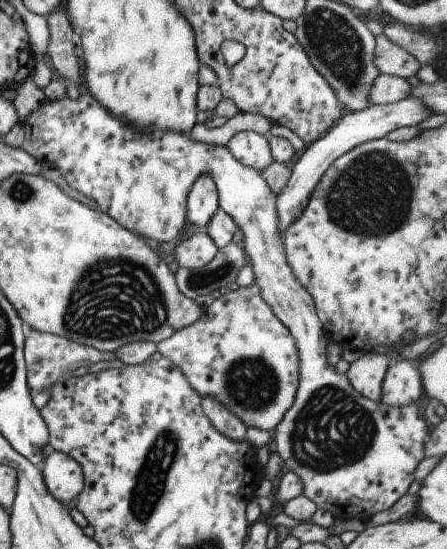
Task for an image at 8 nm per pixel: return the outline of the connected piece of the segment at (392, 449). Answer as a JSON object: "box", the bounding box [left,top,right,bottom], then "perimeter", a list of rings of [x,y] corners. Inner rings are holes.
{"box":[19,93,431,523],"perimeter":[[[87,93],[78,94],[76,99],[70,99],[66,96],[64,99],[56,99],[56,101],[43,101],[42,105],[32,111],[26,119],[22,122],[24,125],[25,135],[23,142],[19,147],[28,153],[30,157],[33,157],[38,163],[47,165],[49,168],[56,169],[60,175],[64,178],[64,181],[74,190],[78,191],[88,199],[92,199],[96,205],[100,208],[100,211],[109,215],[120,227],[127,229],[129,232],[136,233],[136,235],[142,235],[146,239],[152,239],[152,241],[157,241],[163,245],[172,245],[177,242],[181,237],[185,217],[185,201],[188,195],[188,191],[192,187],[192,183],[200,177],[200,175],[208,175],[212,181],[217,191],[217,204],[224,213],[228,214],[228,217],[234,221],[236,229],[242,232],[242,239],[240,241],[241,248],[244,250],[246,260],[252,268],[252,273],[254,275],[254,283],[260,291],[260,297],[264,298],[264,303],[270,306],[270,309],[275,313],[276,317],[280,320],[280,323],[288,329],[292,339],[294,339],[294,345],[296,345],[296,351],[298,351],[298,387],[296,388],[296,393],[292,402],[292,405],[288,408],[288,411],[284,413],[284,417],[280,419],[280,423],[274,427],[274,449],[276,453],[280,455],[282,463],[288,467],[289,471],[292,471],[300,481],[302,481],[302,495],[307,497],[316,505],[318,509],[324,509],[324,511],[329,511],[332,516],[338,518],[349,519],[359,519],[363,523],[368,521],[372,515],[378,513],[379,518],[382,517],[382,511],[390,509],[394,503],[405,495],[406,489],[413,481],[412,473],[416,469],[416,465],[420,463],[420,460],[424,455],[424,439],[428,437],[429,430],[431,426],[427,424],[424,417],[420,417],[420,411],[418,411],[418,404],[408,405],[408,407],[388,407],[380,402],[368,401],[365,397],[362,397],[357,391],[352,389],[348,379],[346,379],[346,374],[336,373],[336,369],[327,362],[327,352],[325,345],[327,341],[324,339],[323,331],[319,322],[318,317],[316,317],[316,311],[314,309],[314,303],[310,299],[310,295],[306,293],[306,289],[296,281],[296,277],[292,275],[288,263],[286,263],[286,253],[284,252],[284,243],[282,242],[282,236],[278,233],[278,215],[276,215],[276,199],[275,195],[270,191],[268,185],[264,181],[263,177],[260,175],[259,171],[252,169],[251,167],[242,165],[239,161],[236,161],[235,157],[230,155],[228,148],[225,145],[217,144],[206,144],[198,143],[198,141],[192,141],[188,134],[184,133],[172,133],[172,131],[156,131],[150,135],[150,133],[140,133],[140,131],[134,131],[130,125],[122,123],[120,119],[112,117],[104,107],[100,107],[90,95]]]}

